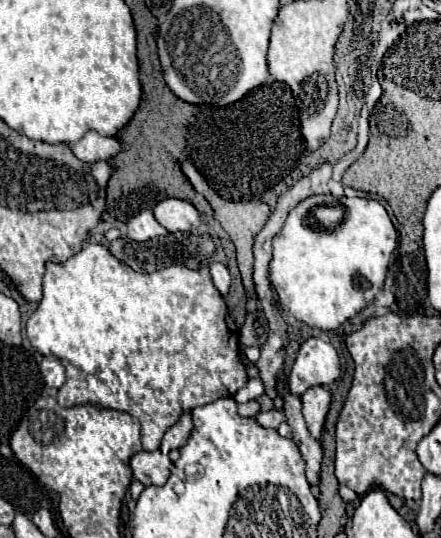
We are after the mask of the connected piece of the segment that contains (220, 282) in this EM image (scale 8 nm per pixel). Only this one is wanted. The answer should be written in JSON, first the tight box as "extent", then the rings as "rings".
{"extent":[211,262,231,296],"rings":[[[213,262],[213,264],[211,264],[211,278],[213,278],[213,284],[215,284],[215,288],[219,290],[219,294],[221,294],[221,296],[227,296],[231,278],[229,278],[229,270],[225,268],[225,264]]]}

